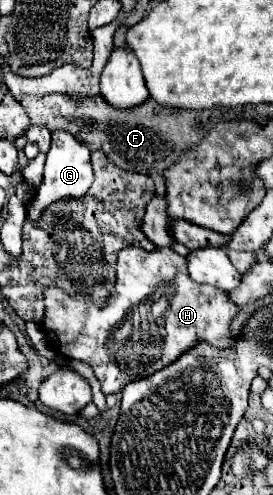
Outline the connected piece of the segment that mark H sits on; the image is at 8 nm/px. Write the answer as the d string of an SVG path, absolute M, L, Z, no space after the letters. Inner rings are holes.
M128 246L118 252L116 286L102 306L74 300L60 288L48 286L44 290L42 328L54 352L68 360L90 364L102 384L102 392L116 394L128 382L162 370L198 340L206 340L218 348L232 346L228 326L236 312L238 306L224 292L210 284L196 284L188 276L186 260L180 254L170 248L148 252L140 246ZM138 308L154 308L154 322L152 314L146 316L146 310ZM126 334L128 344L132 344L134 334L134 352L122 348Z

